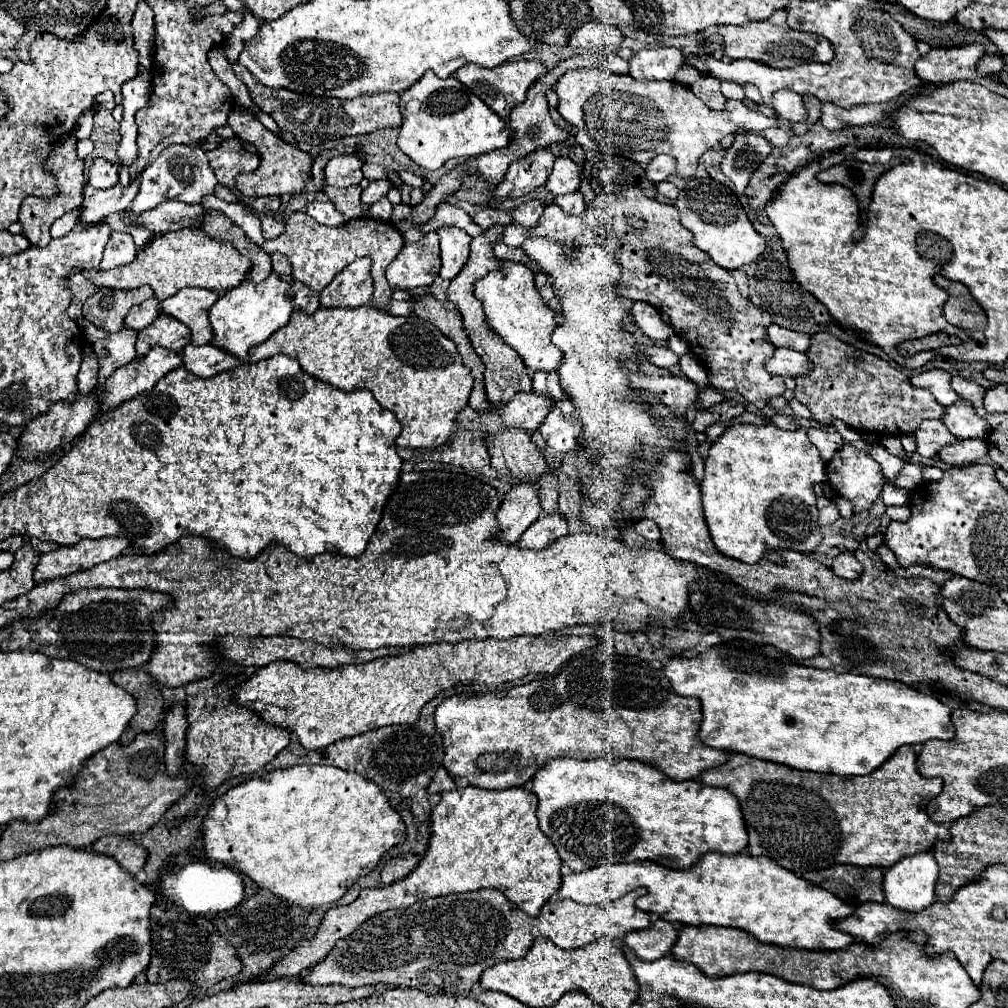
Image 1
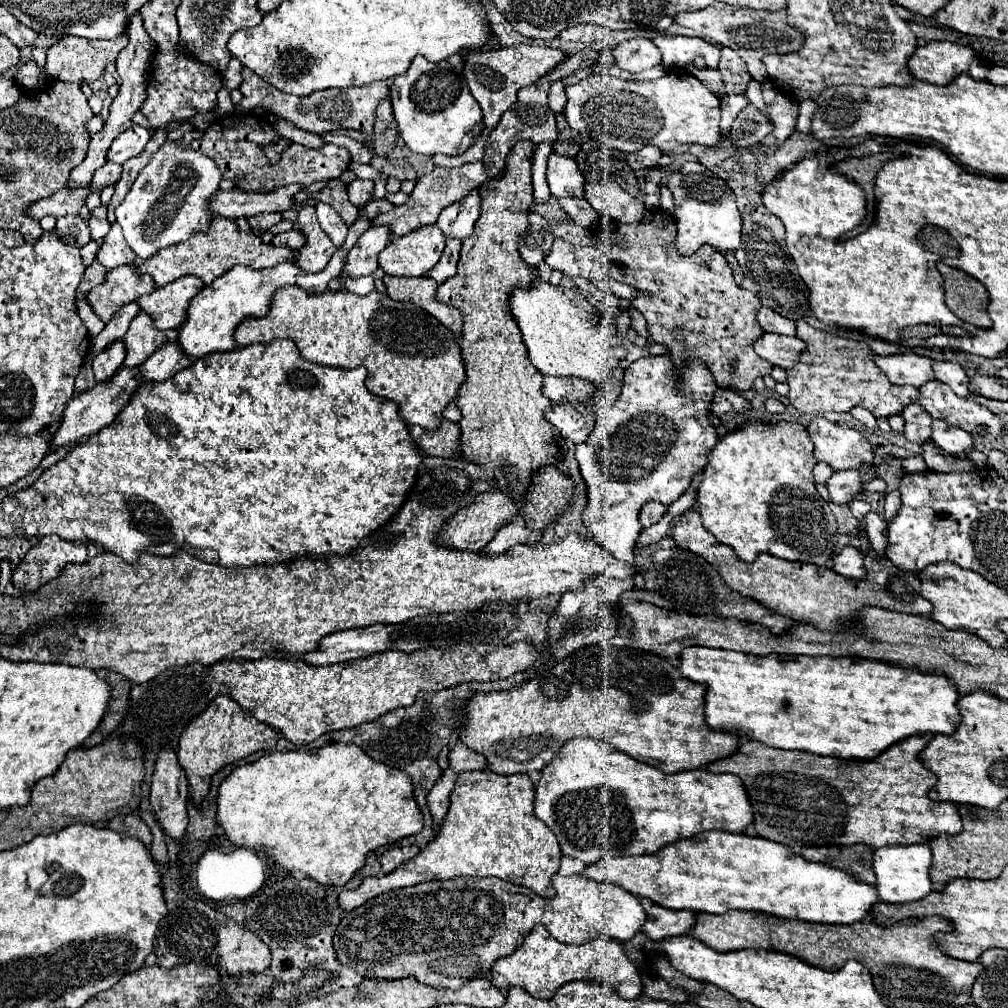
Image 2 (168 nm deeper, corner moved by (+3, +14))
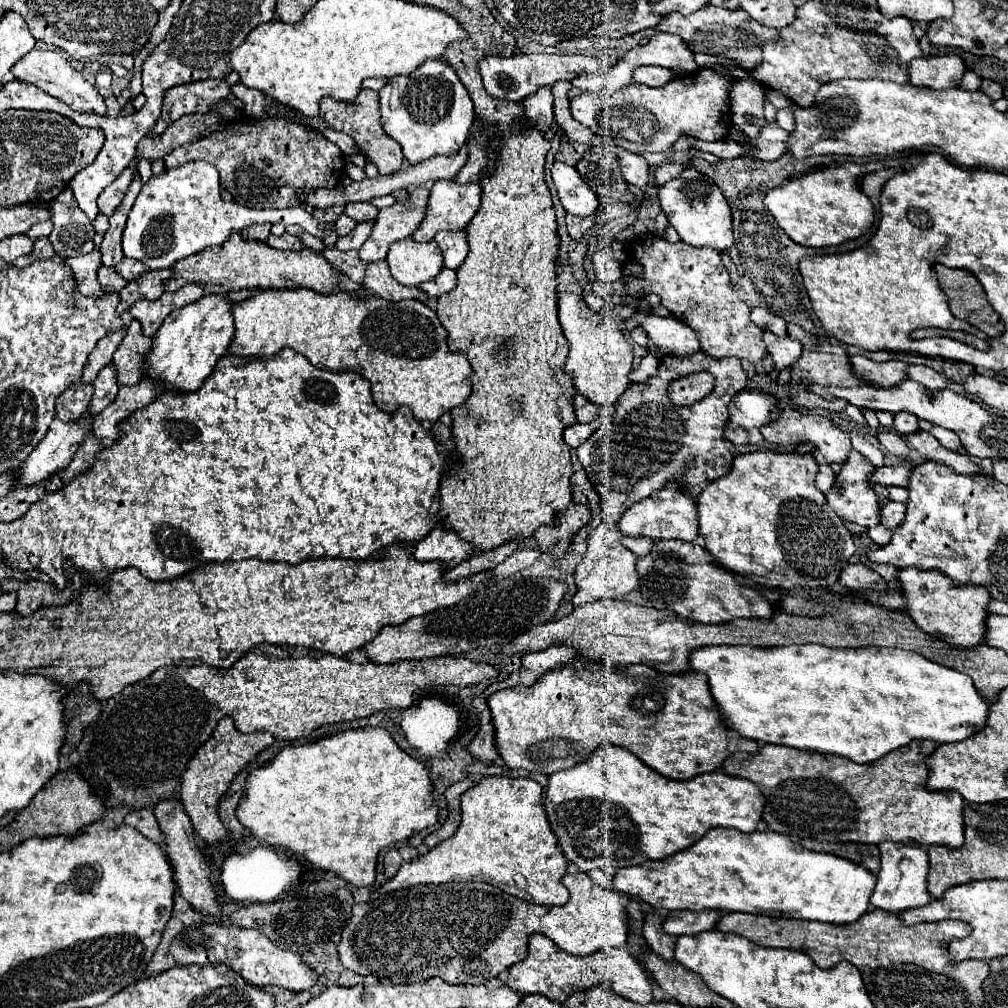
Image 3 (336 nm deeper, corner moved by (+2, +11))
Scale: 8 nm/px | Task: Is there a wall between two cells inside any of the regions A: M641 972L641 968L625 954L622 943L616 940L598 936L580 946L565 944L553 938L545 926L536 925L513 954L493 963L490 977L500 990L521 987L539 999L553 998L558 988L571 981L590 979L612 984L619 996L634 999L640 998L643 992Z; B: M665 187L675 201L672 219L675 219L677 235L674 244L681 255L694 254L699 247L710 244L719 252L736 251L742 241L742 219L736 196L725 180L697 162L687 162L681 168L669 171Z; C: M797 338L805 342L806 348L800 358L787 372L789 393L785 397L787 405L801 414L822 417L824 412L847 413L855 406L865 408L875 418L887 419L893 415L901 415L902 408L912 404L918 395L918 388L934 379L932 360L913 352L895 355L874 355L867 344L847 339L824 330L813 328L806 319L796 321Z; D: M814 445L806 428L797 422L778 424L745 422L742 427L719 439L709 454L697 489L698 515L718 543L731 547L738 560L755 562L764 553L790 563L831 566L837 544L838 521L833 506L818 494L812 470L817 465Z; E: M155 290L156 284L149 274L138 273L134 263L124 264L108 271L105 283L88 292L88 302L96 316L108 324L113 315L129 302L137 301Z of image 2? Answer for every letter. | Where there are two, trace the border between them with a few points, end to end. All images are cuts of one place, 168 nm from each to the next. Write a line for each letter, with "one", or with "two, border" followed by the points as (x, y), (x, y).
A: one
B: one
C: two, border (873, 354), (872, 361), (893, 383), (910, 384), (917, 389)
D: one
E: one

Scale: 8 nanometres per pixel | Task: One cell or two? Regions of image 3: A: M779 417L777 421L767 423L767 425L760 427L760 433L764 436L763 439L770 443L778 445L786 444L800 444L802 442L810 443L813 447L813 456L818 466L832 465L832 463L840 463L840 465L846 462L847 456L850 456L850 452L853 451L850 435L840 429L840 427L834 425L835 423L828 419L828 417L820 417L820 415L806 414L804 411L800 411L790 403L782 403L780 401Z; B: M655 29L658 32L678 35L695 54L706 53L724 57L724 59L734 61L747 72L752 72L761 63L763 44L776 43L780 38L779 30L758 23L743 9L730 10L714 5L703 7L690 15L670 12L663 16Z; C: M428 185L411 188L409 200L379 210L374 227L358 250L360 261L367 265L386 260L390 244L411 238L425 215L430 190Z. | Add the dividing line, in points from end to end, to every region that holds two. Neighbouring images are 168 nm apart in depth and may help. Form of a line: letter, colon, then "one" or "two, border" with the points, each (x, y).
A: one
B: one
C: one

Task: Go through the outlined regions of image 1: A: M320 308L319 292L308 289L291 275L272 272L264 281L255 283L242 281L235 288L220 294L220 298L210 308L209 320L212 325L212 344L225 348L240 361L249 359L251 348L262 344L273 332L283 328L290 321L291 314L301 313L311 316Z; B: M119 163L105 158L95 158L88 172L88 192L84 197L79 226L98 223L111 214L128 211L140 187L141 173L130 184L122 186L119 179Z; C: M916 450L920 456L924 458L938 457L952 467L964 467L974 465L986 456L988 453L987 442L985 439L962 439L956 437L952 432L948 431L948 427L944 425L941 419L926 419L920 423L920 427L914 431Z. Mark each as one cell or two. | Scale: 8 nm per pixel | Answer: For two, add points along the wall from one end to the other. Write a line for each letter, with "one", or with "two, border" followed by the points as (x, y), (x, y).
A: one
B: two, border (119, 183), (105, 188), (90, 189)
C: two, border (963, 439), (948, 443), (937, 453), (937, 456)

